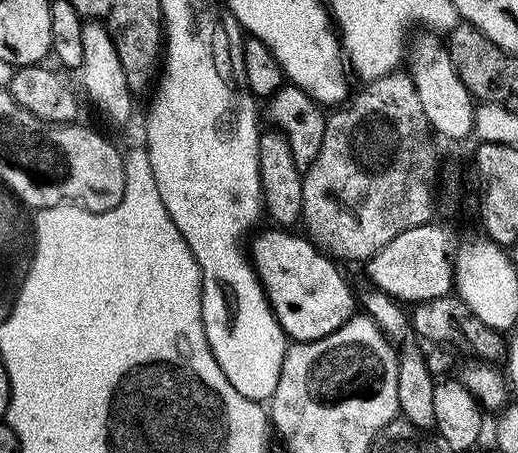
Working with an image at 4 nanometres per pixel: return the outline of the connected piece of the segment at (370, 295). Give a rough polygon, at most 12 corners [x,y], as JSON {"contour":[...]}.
{"contour":[[384,291],[360,305],[398,351],[398,411],[434,429],[436,379],[412,317]]}

